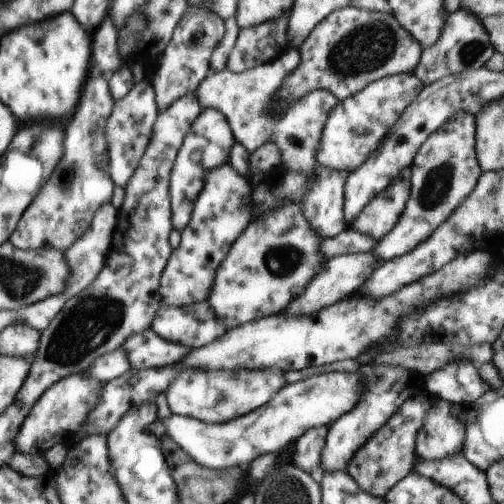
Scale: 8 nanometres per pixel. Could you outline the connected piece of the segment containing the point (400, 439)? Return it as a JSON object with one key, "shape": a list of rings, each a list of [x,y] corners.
{"shape":[[[417,394],[406,400],[392,414],[392,418],[364,446],[360,446],[360,450],[348,464],[346,471],[360,486],[360,490],[375,497],[385,497],[389,490],[392,490],[402,478],[413,471],[415,461],[418,459],[415,449],[416,434],[424,424],[426,412],[430,410],[430,406],[436,400],[436,397],[422,394],[424,396]]]}

